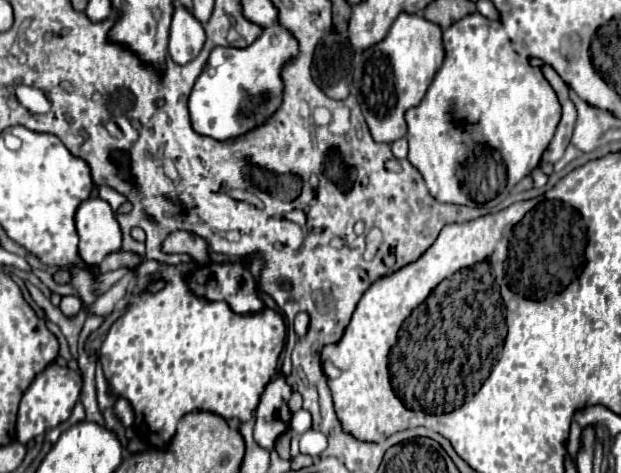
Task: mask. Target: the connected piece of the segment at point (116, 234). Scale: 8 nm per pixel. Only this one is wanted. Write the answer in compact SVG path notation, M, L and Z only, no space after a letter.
M100 197L86 199L76 213L80 235L80 257L86 265L98 265L108 253L122 247L122 231L108 201Z

